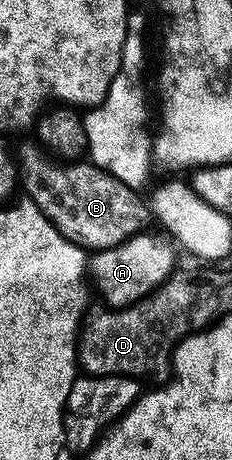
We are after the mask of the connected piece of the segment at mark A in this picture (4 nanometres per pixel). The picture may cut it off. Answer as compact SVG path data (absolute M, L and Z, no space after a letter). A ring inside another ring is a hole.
M134 234L127 242L107 250L99 250L90 262L92 280L98 284L98 290L107 307L130 306L139 302L145 294L150 294L175 273L174 250L176 246L169 237L158 234Z

